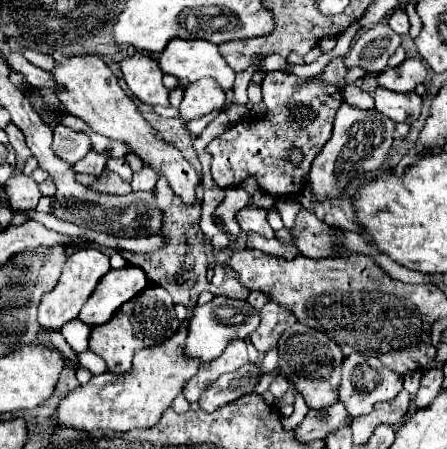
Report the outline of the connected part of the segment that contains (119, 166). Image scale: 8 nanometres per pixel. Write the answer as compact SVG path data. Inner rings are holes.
M125 157L123 159L109 159L107 169L115 171L117 175L121 175L121 179L125 179L125 181L129 181L129 177L133 175L133 171L131 171L131 167L129 167L129 163L127 163Z

